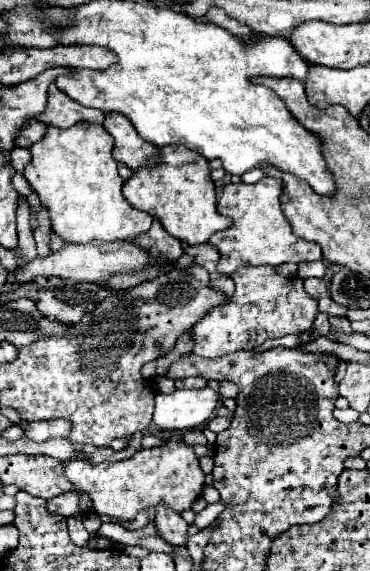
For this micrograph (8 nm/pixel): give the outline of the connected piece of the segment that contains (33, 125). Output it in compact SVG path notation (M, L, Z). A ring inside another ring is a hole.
M28 120L20 130L18 130L18 136L16 136L16 146L22 146L22 148L28 148L30 144L34 144L34 142L38 142L42 136L44 136L44 132L46 132L46 128L48 128L48 124L42 124L42 122L38 122L38 120Z

